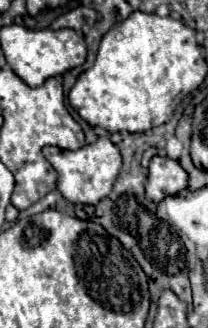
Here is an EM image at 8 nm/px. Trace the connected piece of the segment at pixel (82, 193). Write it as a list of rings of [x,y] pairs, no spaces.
[[[98,137],[94,143],[84,145],[76,151],[66,151],[60,147],[44,147],[42,153],[58,173],[56,189],[70,203],[96,205],[100,199],[108,197],[108,193],[112,191],[112,185],[120,173],[120,167],[122,167],[122,155],[108,137]]]

